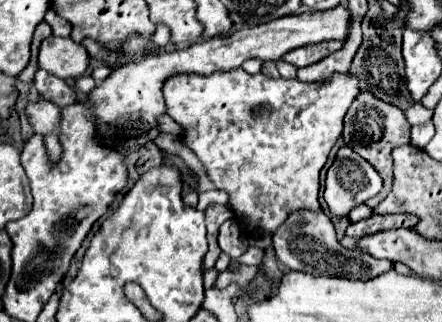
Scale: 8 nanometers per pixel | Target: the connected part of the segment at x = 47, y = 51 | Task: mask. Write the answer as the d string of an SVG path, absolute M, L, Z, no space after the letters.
M48 37L40 43L38 65L60 79L76 79L88 69L86 49L70 37Z

